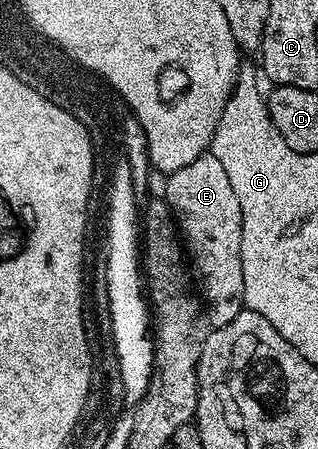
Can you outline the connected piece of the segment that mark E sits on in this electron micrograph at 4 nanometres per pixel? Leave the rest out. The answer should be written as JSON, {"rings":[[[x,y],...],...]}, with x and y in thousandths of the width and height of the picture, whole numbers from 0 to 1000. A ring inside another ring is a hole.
{"rings":[[[660,343],[626,347],[610,361],[597,361],[597,370],[572,370],[572,379],[531,383],[525,390],[516,443],[525,445],[528,463],[566,512],[585,570],[597,581],[597,606],[623,635],[638,693],[667,731],[695,731],[711,726],[711,717],[736,717],[736,708],[770,693],[761,637],[761,459],[736,434],[736,414],[723,414],[723,396],[698,372],[698,361],[686,361],[686,352]]]}

